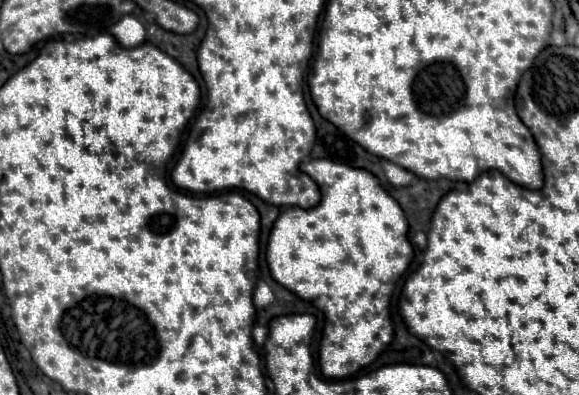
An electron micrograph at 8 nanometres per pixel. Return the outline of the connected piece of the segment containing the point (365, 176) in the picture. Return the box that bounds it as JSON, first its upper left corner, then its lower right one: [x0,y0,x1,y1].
[266,159,412,379]

